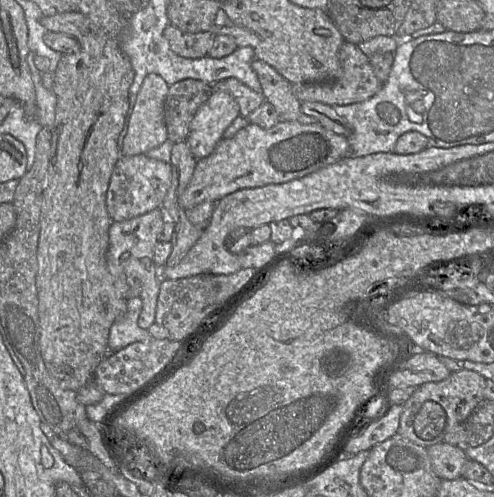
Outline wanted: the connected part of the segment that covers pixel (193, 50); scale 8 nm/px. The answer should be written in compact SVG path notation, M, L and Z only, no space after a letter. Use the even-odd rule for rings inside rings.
M171 24L164 29L163 35L175 54L190 59L208 55L216 36L207 31L198 33L183 32Z

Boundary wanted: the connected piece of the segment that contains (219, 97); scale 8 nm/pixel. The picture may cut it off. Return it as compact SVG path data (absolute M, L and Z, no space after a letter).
M213 88L213 93L196 111L189 125L187 143L192 155L197 159L209 156L223 138L227 127L240 115L239 106L227 92Z

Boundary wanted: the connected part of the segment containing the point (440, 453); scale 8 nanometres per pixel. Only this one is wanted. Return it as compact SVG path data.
M442 442L428 447L427 452L430 457L435 474L441 480L455 480L462 477L463 467L469 460L465 453L465 450L462 450L448 443Z

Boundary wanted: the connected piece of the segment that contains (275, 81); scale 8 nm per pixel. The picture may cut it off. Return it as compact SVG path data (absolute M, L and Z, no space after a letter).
M254 59L251 67L258 77L265 101L273 105L279 122L297 121L301 124L319 123L316 118L302 112L302 102L293 93L292 84L272 66L262 60Z

